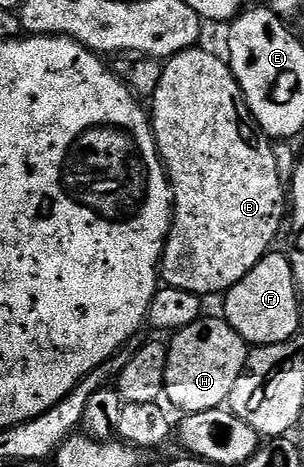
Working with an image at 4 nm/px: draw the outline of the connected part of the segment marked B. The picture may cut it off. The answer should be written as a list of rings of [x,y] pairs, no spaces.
[[[202,46],[165,61],[152,103],[154,109],[148,112],[150,126],[174,195],[174,218],[162,251],[161,283],[203,298],[213,292],[225,294],[275,247],[274,239],[284,228],[288,192],[280,184],[273,143],[250,113],[229,63],[214,52],[205,52]]]

